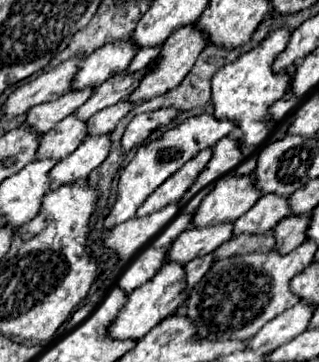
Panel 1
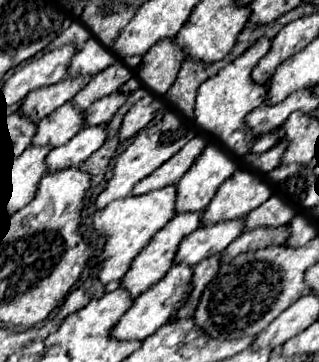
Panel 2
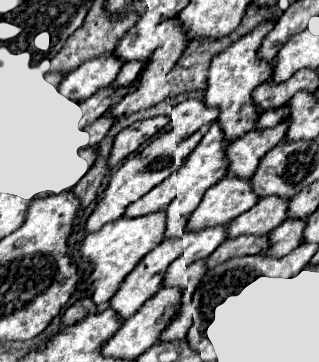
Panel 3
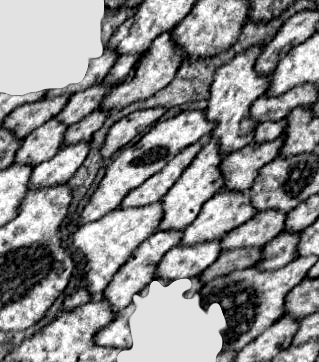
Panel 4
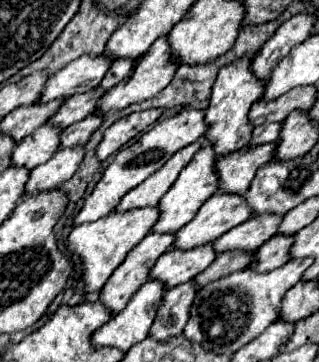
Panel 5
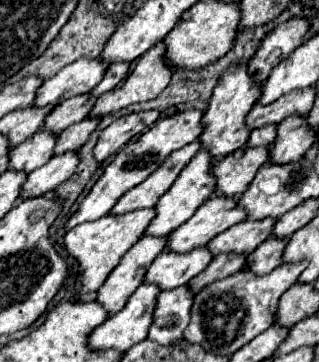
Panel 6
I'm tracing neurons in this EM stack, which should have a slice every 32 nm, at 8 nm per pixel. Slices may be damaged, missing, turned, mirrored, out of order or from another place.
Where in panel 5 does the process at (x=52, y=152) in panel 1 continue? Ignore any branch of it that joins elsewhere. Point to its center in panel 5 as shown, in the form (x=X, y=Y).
(x=39, y=148)

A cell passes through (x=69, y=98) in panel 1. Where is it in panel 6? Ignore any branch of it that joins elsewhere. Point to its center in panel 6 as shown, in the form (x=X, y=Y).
(x=19, y=126)

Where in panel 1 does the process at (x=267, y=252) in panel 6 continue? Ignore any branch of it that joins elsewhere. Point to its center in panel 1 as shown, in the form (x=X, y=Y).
(x=292, y=232)

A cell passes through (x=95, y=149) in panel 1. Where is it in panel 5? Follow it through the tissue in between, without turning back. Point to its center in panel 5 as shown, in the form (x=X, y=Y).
(x=61, y=167)

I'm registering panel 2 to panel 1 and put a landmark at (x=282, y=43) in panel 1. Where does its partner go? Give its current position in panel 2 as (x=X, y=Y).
(x=265, y=48)

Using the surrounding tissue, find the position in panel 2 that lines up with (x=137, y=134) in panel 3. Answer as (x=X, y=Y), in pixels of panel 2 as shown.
(x=144, y=111)

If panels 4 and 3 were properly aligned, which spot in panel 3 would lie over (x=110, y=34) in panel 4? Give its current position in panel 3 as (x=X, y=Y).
(x=111, y=45)

